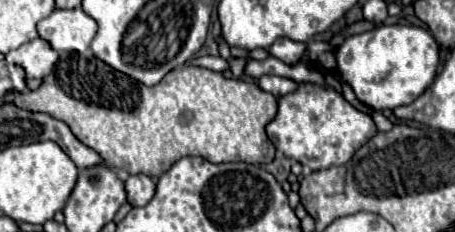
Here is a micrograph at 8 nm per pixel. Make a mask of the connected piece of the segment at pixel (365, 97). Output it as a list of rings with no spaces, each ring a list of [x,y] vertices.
[[[379,25],[373,31],[365,31],[353,37],[347,37],[341,47],[335,51],[337,59],[337,73],[343,83],[349,83],[355,91],[357,99],[365,105],[373,107],[375,111],[383,109],[395,109],[401,105],[411,105],[435,79],[437,65],[439,65],[439,45],[431,37],[429,31],[421,27],[409,27],[409,25]]]

